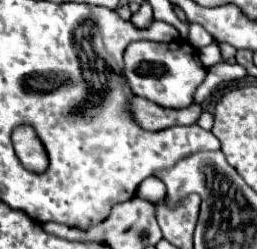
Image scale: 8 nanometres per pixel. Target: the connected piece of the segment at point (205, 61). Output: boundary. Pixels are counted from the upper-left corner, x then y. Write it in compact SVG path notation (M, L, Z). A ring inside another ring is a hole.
M212 43L212 45L204 47L204 49L200 49L200 61L202 61L202 65L204 65L206 69L212 67L212 65L216 65L216 63L220 63L222 57L220 57L220 49L218 49L218 45Z

